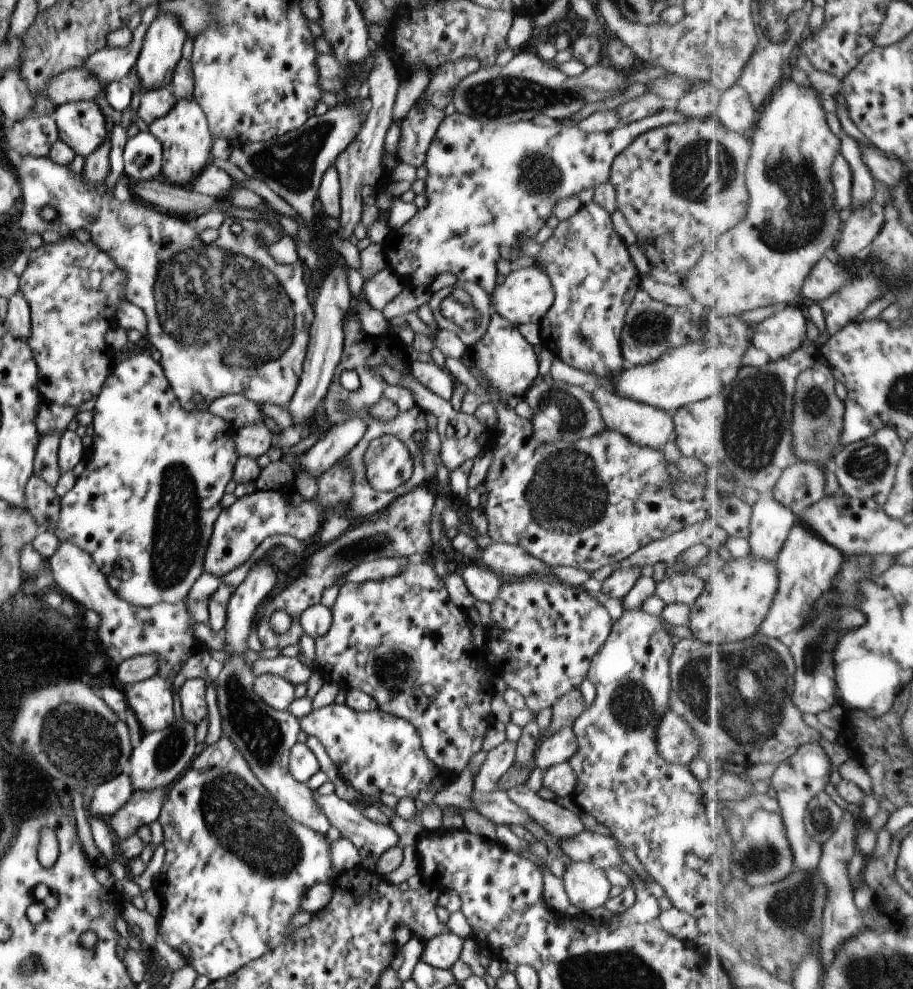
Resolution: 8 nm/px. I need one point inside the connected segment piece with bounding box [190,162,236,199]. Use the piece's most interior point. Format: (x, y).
(212, 181)

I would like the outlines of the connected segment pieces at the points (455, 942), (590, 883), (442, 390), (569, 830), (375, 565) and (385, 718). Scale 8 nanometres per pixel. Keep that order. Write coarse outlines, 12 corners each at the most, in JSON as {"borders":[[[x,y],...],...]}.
{"borders":[[[446,930],[424,943],[421,959],[450,971],[462,937]],[[582,861],[565,869],[565,894],[578,913],[610,898],[605,871]],[[414,361],[411,375],[450,401],[456,381],[434,361]],[[526,783],[507,795],[558,841],[585,830],[575,813]],[[379,558],[354,567],[342,582],[362,584],[398,576],[407,558]],[[332,703],[299,719],[362,795],[450,785],[416,728]]]}

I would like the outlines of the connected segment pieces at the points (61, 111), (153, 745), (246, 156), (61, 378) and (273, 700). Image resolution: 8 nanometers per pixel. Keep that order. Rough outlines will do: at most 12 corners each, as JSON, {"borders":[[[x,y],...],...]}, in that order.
{"borders":[[[94,101],[52,114],[59,139],[85,158],[107,138]],[[182,718],[133,748],[135,791],[168,788],[194,763],[196,724]],[[368,94],[229,161],[312,231],[324,172],[355,140]],[[70,234],[19,292],[42,401],[77,407],[114,365],[126,271]],[[257,676],[254,692],[268,706],[286,711],[295,699],[285,678]]]}

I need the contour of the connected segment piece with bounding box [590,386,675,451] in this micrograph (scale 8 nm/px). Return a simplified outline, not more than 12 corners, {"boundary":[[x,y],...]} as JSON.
{"boundary":[[604,386],[590,394],[607,428],[660,451],[675,431],[661,408]]}

